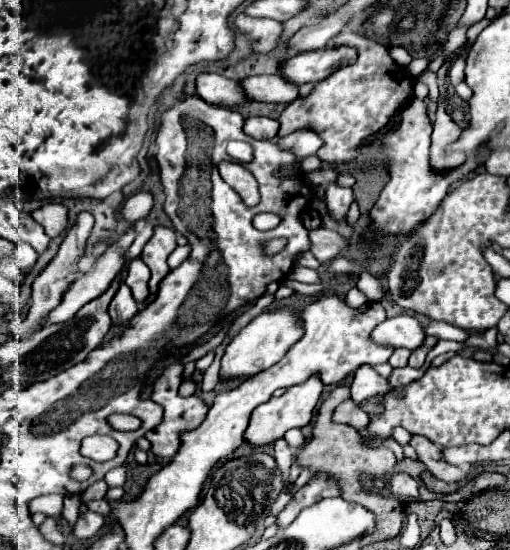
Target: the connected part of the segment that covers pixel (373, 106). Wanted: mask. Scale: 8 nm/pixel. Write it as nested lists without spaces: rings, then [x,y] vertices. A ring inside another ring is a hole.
[[[342,32],[330,44],[346,44],[358,48],[356,64],[342,66],[326,80],[318,82],[310,96],[296,98],[278,120],[278,138],[284,138],[302,128],[314,130],[324,140],[324,146],[316,152],[322,164],[340,164],[352,160],[356,156],[356,148],[364,142],[364,138],[386,126],[388,120],[414,98],[414,78],[408,76],[408,70],[398,66],[390,58],[388,48],[376,40],[360,38],[354,32]]]

